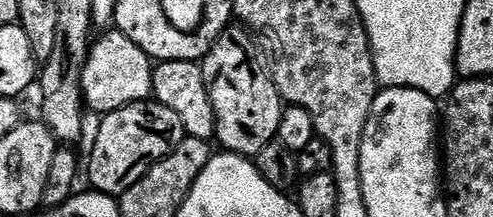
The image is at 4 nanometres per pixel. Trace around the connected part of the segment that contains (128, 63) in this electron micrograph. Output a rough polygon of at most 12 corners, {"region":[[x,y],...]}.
{"region":[[122,31],[93,40],[82,98],[105,113],[154,93],[155,64]]}

